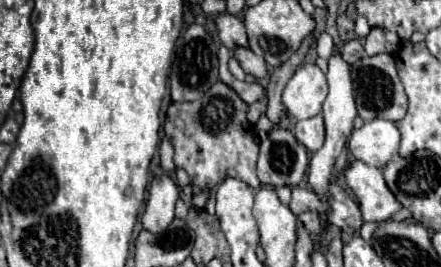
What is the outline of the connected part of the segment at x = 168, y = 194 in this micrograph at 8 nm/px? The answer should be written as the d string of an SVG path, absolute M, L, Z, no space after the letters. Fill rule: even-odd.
M163 173L153 177L149 187L149 197L141 223L151 233L161 233L175 219L175 201L179 199L179 187L173 177Z

